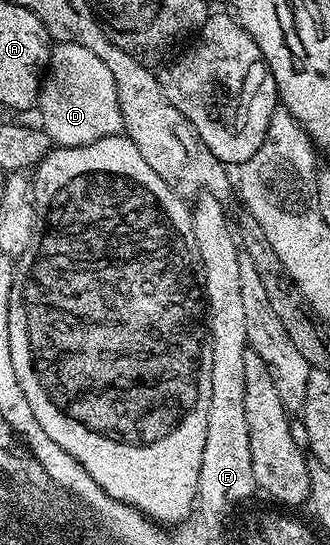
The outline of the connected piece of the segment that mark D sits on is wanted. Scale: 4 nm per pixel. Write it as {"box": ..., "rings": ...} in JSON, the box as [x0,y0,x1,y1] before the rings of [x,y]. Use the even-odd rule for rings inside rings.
{"box":[36,42,123,147],"rings":[[[71,42],[57,43],[50,51],[50,64],[38,92],[36,114],[42,117],[41,129],[45,130],[55,147],[92,144],[104,136],[123,133],[120,100],[108,64]]]}

